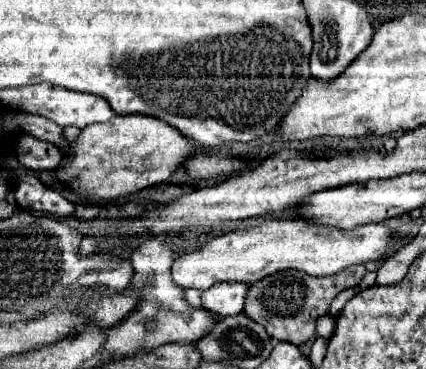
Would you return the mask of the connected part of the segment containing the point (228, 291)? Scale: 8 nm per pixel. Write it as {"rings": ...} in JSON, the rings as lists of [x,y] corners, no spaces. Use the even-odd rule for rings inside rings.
{"rings":[[[238,282],[216,284],[202,292],[202,308],[220,318],[240,314],[244,308],[246,290],[248,290],[248,284],[238,284]]]}

